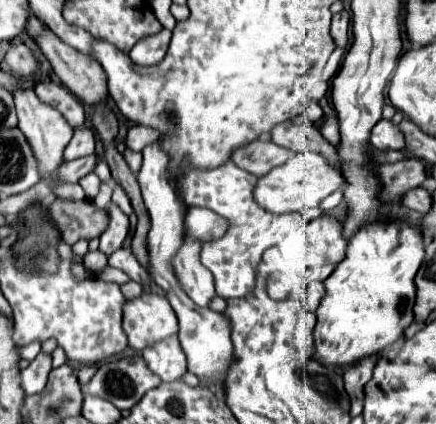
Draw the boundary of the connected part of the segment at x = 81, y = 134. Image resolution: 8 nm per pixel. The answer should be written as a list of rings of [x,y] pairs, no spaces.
[[[83,125],[83,129],[75,129],[73,139],[65,147],[65,161],[83,157],[83,155],[91,155],[93,151],[95,151],[95,131]]]

